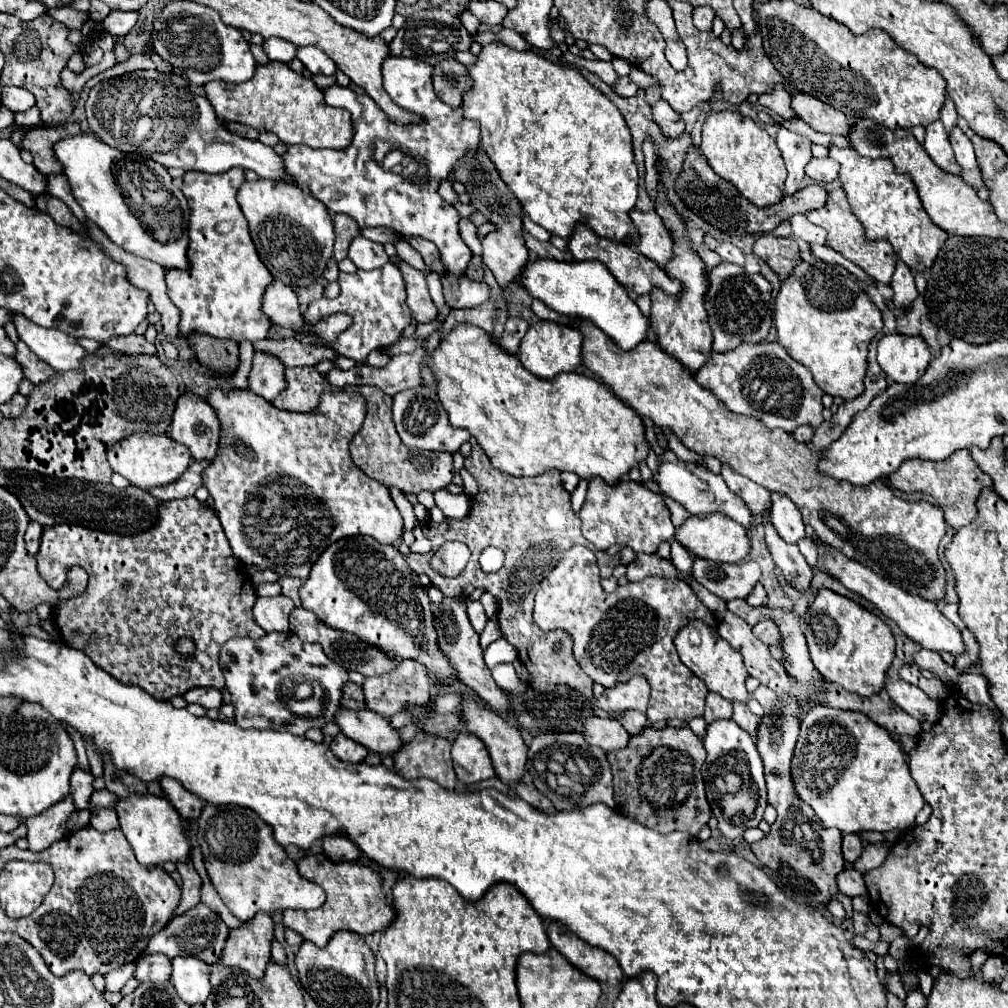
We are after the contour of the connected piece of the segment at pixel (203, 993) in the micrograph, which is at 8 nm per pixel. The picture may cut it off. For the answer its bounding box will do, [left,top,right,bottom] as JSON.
[172,957,212,1005]

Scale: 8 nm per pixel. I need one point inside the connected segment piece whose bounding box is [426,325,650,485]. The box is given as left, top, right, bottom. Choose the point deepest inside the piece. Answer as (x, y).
(526, 425)

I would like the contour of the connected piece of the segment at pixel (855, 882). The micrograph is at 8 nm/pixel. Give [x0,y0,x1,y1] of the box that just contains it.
[838,869,868,897]

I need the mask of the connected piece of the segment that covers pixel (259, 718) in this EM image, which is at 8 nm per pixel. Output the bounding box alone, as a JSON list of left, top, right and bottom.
[220,631,348,735]

